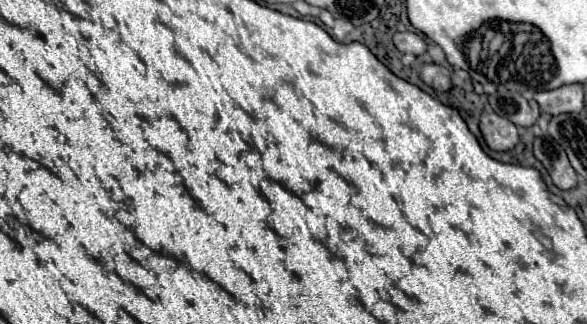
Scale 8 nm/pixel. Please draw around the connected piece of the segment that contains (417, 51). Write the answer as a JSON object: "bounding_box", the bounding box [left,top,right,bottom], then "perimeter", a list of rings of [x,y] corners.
{"bounding_box":[393,33,427,55],"perimeter":[[[395,33],[393,43],[401,53],[413,53],[413,55],[423,55],[427,51],[427,43],[417,35],[417,33]]]}

